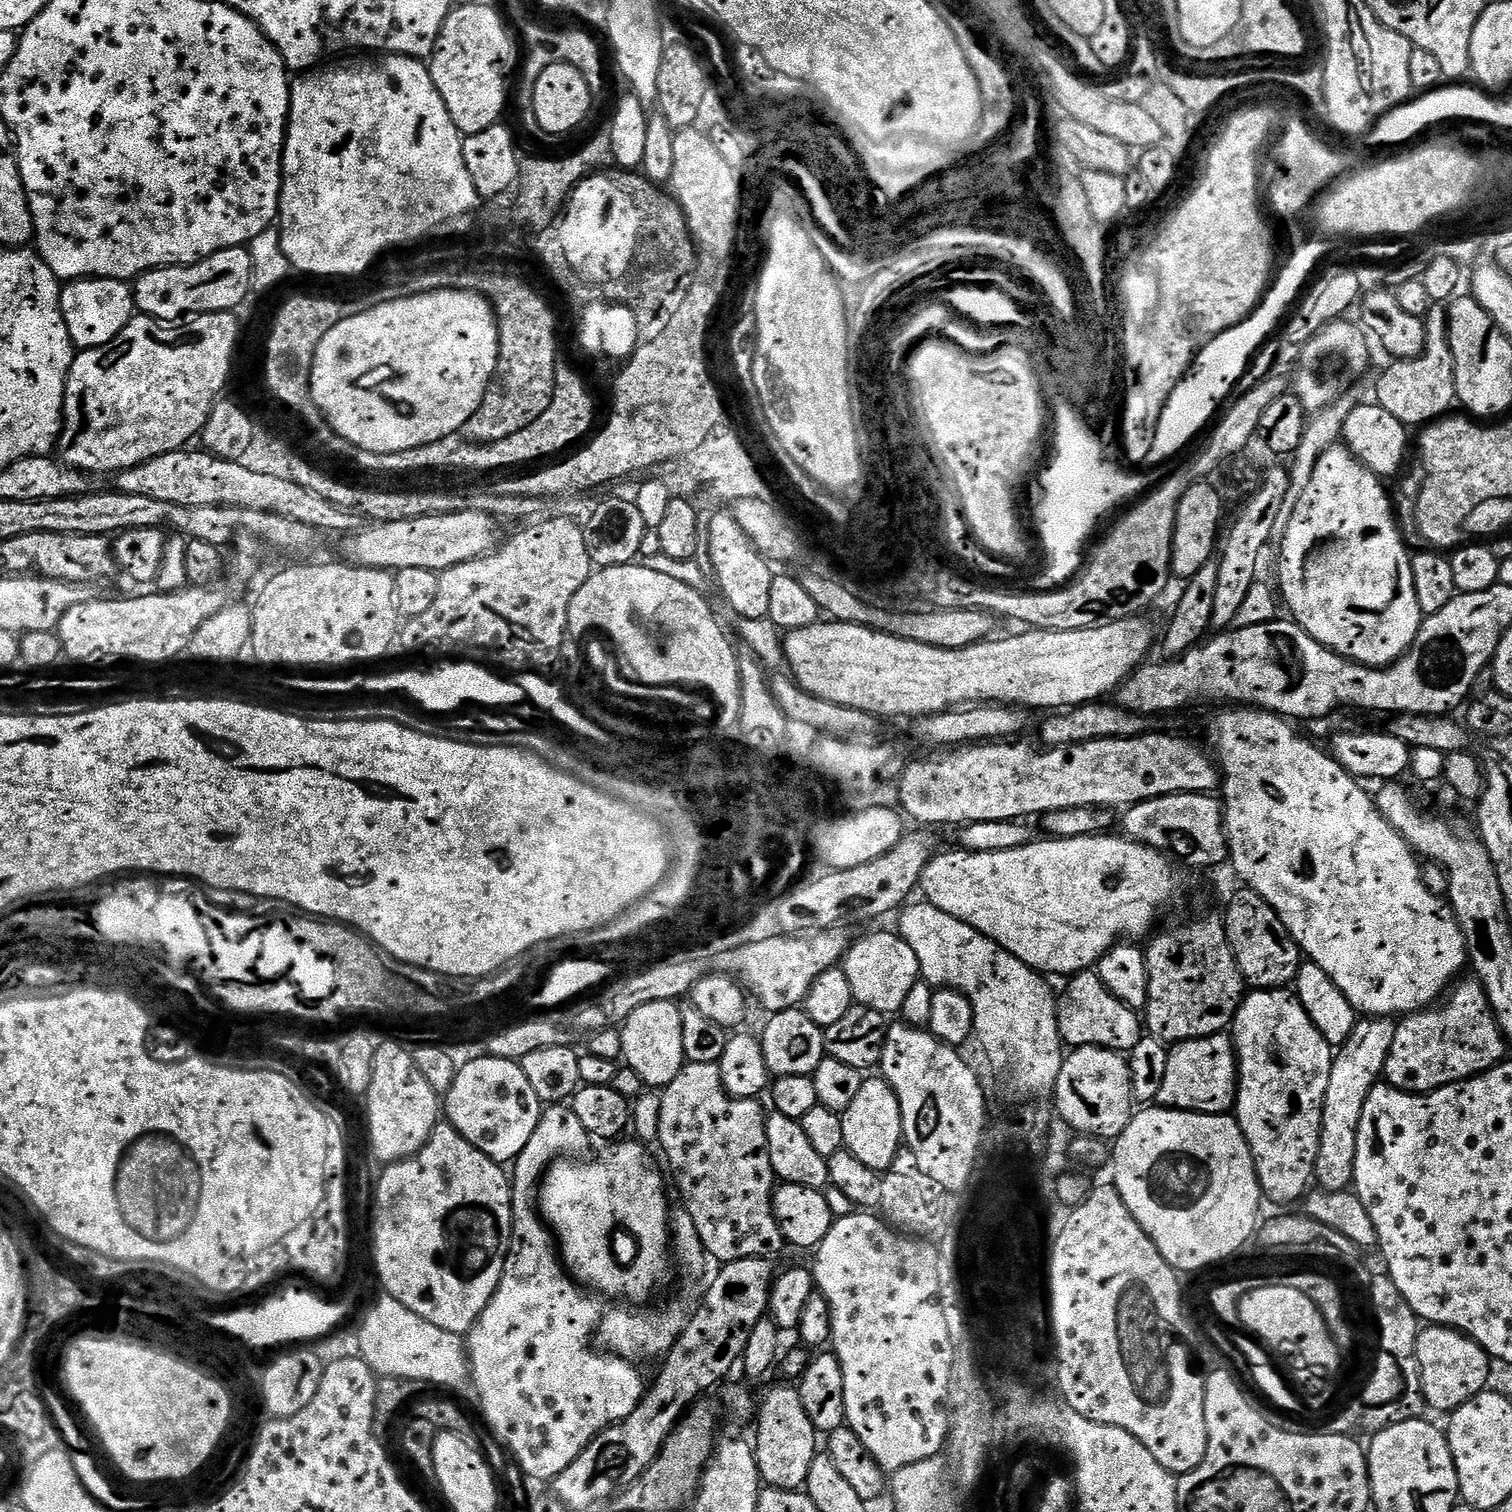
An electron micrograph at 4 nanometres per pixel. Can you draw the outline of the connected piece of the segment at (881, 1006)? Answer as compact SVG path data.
M895 931L872 932L857 944L855 941L844 955L842 967L846 978L850 978L853 1001L885 1014L899 1013L910 990L922 980L918 954Z

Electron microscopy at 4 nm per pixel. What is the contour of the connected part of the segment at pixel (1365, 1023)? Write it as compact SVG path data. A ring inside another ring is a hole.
M1382 1016L1357 1019L1350 1038L1339 1045L1338 1051L1332 1057L1330 1086L1326 1086L1322 1134L1314 1177L1315 1183L1323 1191L1342 1192L1353 1187L1352 1175L1358 1154L1358 1126L1362 1118L1362 1106L1366 1106L1370 1090L1381 1083L1396 1026L1395 1019Z

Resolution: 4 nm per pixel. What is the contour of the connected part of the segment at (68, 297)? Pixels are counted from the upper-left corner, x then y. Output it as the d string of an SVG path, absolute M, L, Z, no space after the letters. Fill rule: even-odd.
M122 280L67 281L60 289L60 305L66 330L70 330L72 343L80 350L108 345L132 321L136 312L132 288Z

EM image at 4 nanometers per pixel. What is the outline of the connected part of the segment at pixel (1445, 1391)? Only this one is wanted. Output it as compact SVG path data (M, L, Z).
M1443 1326L1421 1327L1416 1339L1416 1361L1420 1367L1420 1389L1424 1392L1425 1405L1436 1412L1451 1414L1458 1406L1470 1402L1488 1384L1490 1357L1481 1344L1471 1336Z

